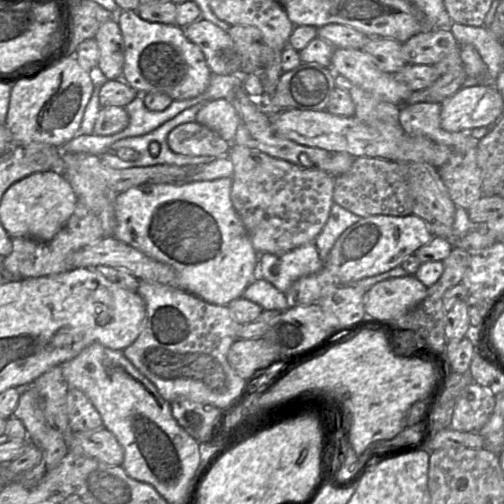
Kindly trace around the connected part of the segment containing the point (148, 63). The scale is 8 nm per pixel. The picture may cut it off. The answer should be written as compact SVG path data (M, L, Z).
M119 10L116 19L124 42L123 81L142 94L143 98L147 93L164 93L172 100L185 100L207 89L212 73L200 48L187 39L182 27L145 21L133 10Z

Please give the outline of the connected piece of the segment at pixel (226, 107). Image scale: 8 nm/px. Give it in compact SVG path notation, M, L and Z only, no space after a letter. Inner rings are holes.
M215 99L206 102L198 111L195 121L217 132L223 140L233 143L238 115L229 100Z

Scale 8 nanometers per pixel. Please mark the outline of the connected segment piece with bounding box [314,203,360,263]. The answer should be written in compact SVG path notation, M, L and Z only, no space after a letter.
M336 203L332 204L329 218L314 240L319 257L323 263L326 262L332 247L340 235L359 220L359 216L349 212Z

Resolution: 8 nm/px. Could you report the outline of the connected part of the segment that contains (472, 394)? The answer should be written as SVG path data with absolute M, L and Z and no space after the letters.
M473 382L467 385L456 402L450 428L462 432L479 432L493 413L496 396Z

